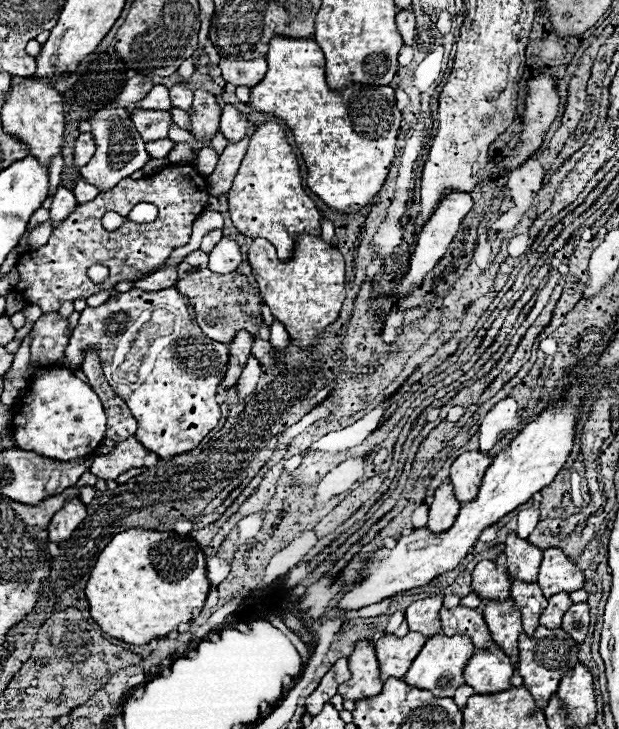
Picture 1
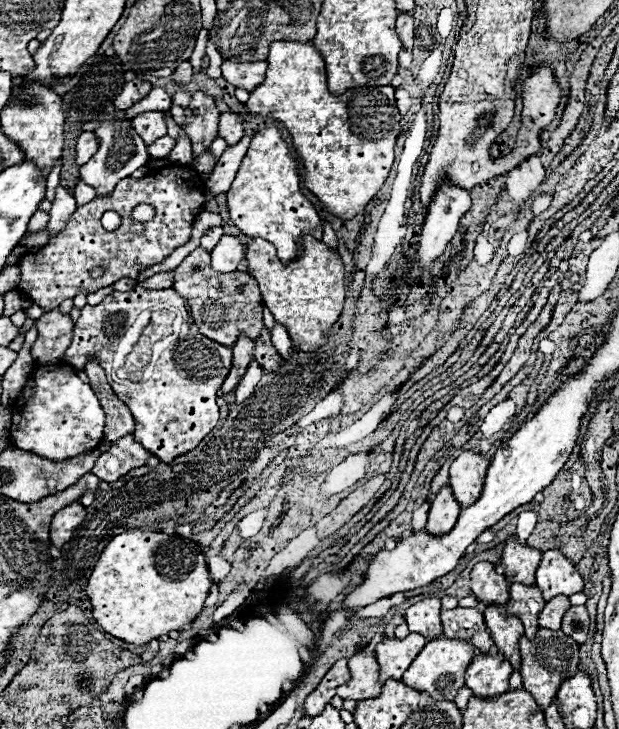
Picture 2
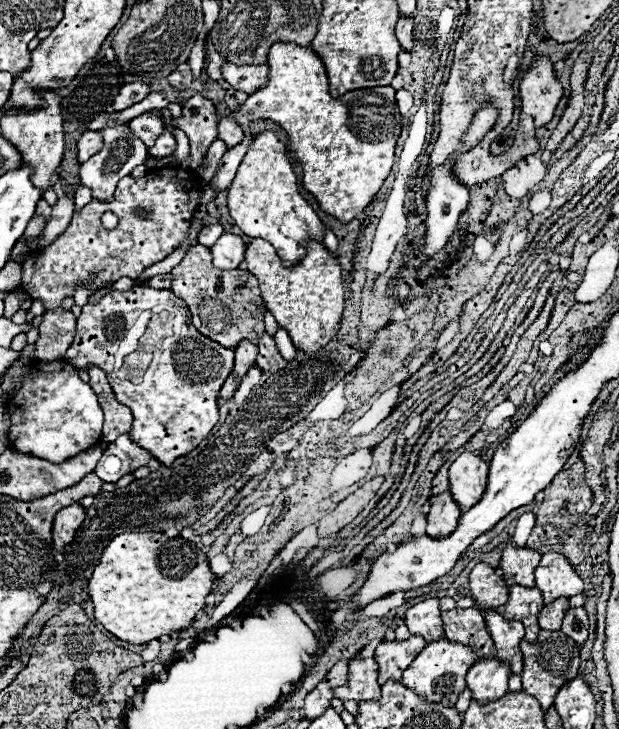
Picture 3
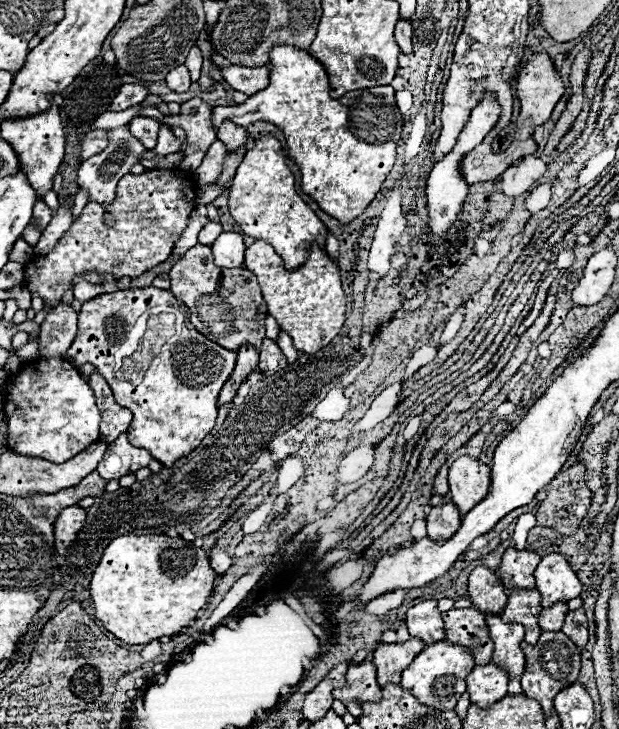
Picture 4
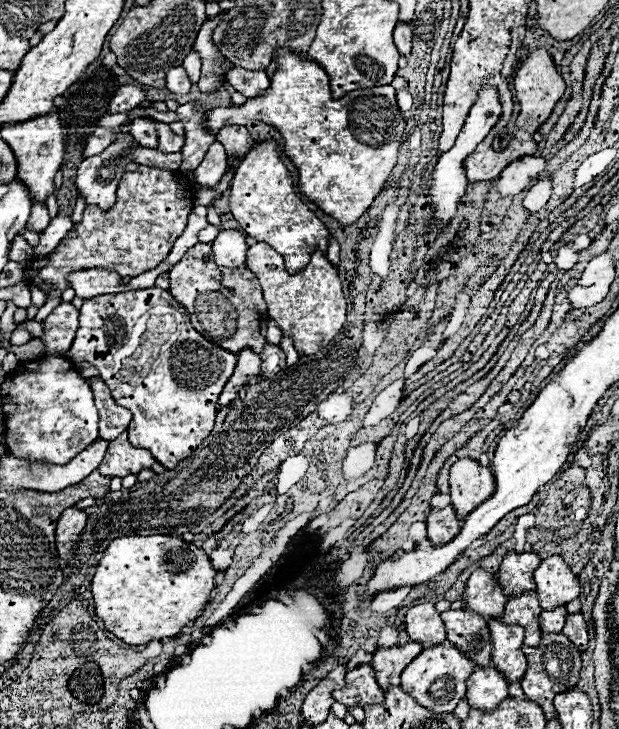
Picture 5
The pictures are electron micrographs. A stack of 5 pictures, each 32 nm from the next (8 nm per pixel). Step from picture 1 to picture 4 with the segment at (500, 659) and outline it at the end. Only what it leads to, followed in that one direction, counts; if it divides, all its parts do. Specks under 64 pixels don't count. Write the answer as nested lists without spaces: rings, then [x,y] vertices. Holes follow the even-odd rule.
[[[494,662],[486,666],[476,666],[466,678],[470,702],[478,708],[490,708],[494,702],[508,694],[508,676]]]

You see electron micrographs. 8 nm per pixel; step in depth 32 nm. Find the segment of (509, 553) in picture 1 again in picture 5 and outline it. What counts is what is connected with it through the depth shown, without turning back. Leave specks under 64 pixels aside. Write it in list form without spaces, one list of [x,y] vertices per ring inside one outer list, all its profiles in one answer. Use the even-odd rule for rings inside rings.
[[[530,552],[506,554],[506,558],[502,560],[500,570],[496,574],[496,580],[508,600],[534,590],[532,574],[538,568],[538,564],[540,564],[540,558]]]

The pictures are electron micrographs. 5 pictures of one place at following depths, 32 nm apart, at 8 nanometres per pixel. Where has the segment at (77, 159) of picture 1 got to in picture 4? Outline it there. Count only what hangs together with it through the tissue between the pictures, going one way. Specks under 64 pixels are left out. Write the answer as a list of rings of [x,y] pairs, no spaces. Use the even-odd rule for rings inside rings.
[[[94,130],[94,132],[86,134],[84,140],[82,140],[82,154],[80,154],[80,158],[86,160],[86,158],[102,152],[106,148],[106,144],[108,144],[108,130]]]

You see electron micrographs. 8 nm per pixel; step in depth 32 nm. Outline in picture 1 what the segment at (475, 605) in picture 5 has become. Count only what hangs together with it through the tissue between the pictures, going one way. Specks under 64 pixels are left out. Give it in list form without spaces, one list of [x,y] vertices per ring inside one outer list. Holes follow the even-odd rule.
[[[482,560],[476,564],[472,572],[472,590],[482,600],[498,600],[504,602],[510,598],[510,580],[504,566],[496,562]]]

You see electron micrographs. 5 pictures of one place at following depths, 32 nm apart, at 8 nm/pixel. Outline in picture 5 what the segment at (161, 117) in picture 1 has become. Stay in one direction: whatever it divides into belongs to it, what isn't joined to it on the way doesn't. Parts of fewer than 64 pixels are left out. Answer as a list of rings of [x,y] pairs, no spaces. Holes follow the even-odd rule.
[[[136,118],[130,124],[130,134],[132,138],[142,144],[144,148],[158,148],[158,136],[156,136],[156,128],[150,120],[146,118]]]

